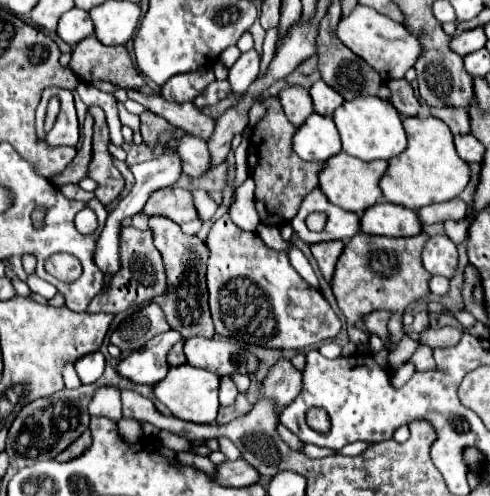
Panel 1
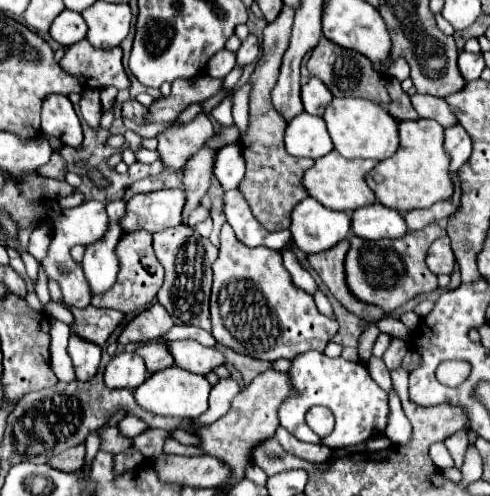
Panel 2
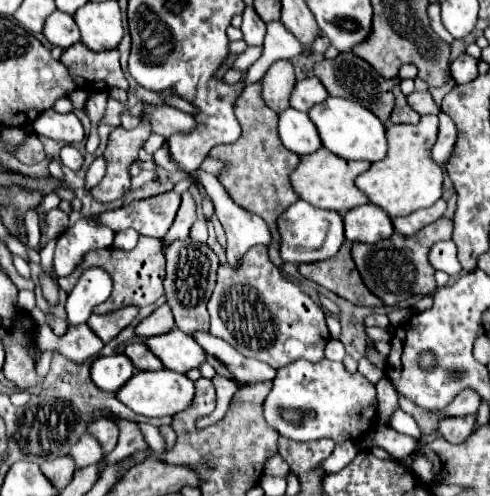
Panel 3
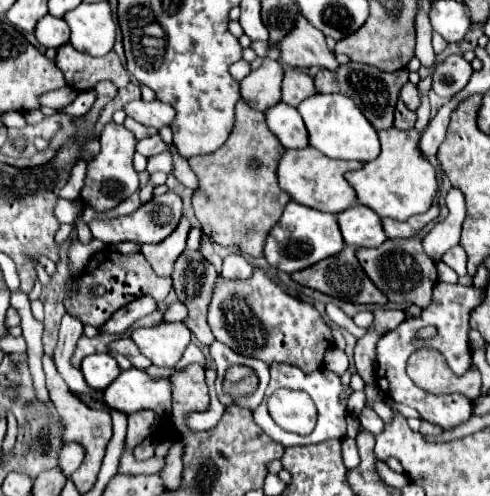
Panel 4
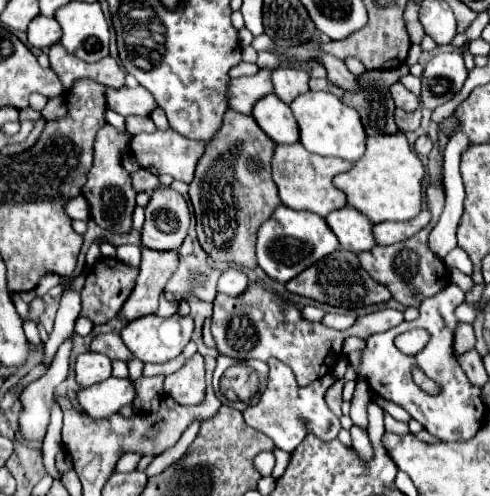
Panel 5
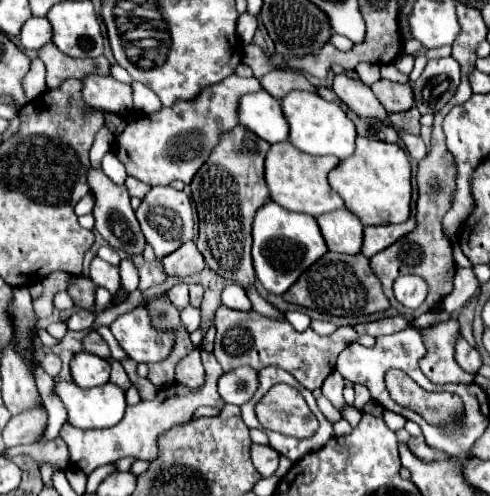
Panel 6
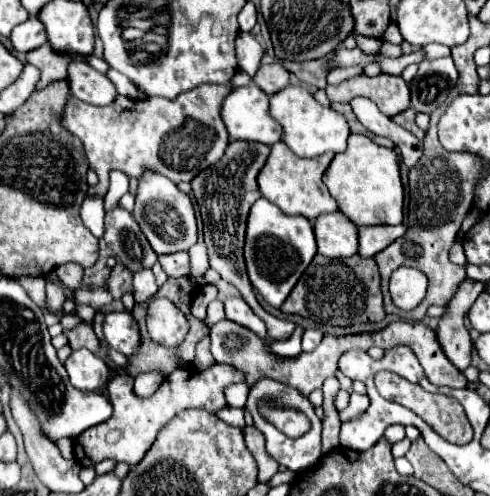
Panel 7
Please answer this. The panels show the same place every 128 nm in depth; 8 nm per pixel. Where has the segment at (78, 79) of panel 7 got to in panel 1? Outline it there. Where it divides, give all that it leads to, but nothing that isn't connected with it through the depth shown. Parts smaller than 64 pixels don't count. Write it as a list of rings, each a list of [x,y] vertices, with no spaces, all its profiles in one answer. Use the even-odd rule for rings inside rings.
[[[184,134],[180,140],[172,140],[170,144],[176,144],[176,152],[182,156],[182,170],[190,178],[202,178],[210,170],[210,152],[204,140]]]

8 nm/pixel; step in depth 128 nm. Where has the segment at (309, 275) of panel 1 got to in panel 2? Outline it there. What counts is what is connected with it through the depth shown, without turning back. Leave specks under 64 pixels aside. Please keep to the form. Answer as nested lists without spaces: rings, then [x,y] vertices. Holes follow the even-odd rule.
[[[316,290],[316,292],[314,292],[314,302],[316,302],[316,306],[318,306],[318,310],[320,310],[322,314],[326,314],[328,318],[334,318],[334,312],[332,312],[332,306],[330,306],[326,294],[322,294],[320,290]]]

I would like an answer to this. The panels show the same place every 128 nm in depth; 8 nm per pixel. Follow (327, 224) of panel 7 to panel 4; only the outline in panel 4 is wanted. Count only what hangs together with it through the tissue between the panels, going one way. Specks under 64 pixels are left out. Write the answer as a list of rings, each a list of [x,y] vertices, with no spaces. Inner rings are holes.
[[[354,204],[352,208],[336,214],[336,218],[346,244],[352,244],[356,248],[370,248],[380,246],[386,240],[380,216],[364,204]]]

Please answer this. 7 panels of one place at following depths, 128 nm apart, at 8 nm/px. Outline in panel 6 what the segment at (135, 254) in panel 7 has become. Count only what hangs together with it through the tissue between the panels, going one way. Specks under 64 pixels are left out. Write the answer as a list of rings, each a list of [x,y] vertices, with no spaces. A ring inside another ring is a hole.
[[[90,168],[88,170],[88,186],[90,186],[90,192],[94,194],[96,198],[96,206],[94,206],[94,218],[96,218],[96,230],[108,240],[108,244],[116,250],[122,250],[126,252],[128,256],[134,256],[134,254],[142,254],[144,250],[144,234],[138,226],[138,220],[136,220],[136,214],[130,206],[130,194],[126,190],[124,184],[114,184],[104,172],[102,168]]]

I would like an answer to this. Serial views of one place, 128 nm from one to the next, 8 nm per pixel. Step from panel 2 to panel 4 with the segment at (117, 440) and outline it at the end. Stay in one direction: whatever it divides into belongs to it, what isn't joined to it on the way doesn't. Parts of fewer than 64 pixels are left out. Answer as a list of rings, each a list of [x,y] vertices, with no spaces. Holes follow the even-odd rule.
[[[66,444],[60,452],[60,468],[66,476],[70,476],[84,460],[84,446],[80,444]]]

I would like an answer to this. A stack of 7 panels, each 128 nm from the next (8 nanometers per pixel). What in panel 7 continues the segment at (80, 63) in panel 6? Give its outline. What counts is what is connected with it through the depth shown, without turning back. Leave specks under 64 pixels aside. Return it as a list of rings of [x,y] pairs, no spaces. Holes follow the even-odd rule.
[[[44,44],[42,48],[30,50],[26,54],[26,58],[28,58],[28,64],[34,64],[42,72],[42,78],[40,78],[36,90],[46,88],[48,84],[52,84],[56,80],[66,80],[68,78],[68,64],[70,62],[74,62],[74,60],[86,62],[84,56],[64,56],[64,54],[54,52],[50,44]]]

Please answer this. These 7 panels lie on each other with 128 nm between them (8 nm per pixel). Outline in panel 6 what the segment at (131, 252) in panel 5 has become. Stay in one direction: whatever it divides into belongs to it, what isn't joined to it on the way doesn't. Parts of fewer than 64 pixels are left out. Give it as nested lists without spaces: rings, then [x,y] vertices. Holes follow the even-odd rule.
[[[122,258],[122,262],[120,262],[120,276],[122,276],[122,288],[126,292],[134,292],[138,288],[140,276],[138,276],[138,268],[134,266],[132,258]]]

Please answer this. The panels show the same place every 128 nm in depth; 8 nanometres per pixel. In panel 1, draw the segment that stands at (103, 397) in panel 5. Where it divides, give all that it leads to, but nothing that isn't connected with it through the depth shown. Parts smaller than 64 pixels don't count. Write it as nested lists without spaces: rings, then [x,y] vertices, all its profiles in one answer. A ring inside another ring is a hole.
[[[182,364],[176,368],[168,370],[168,376],[156,384],[156,398],[166,404],[166,408],[180,420],[186,422],[194,422],[194,424],[212,424],[216,420],[218,414],[218,388],[220,388],[220,376],[204,370],[204,368],[196,368],[190,364]]]

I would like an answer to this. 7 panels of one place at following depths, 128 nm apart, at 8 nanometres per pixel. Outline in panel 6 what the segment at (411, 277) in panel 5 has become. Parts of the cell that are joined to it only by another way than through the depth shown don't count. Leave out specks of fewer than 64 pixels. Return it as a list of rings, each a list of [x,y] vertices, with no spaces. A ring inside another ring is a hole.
[[[450,102],[440,112],[436,112],[434,126],[432,126],[430,154],[424,160],[420,160],[420,164],[418,164],[418,174],[416,174],[416,182],[418,182],[418,202],[416,202],[418,226],[416,226],[416,230],[410,232],[408,236],[400,238],[396,244],[392,244],[392,248],[388,248],[384,252],[378,252],[376,256],[370,258],[370,268],[380,278],[384,294],[388,296],[392,306],[402,314],[410,314],[412,318],[420,316],[426,310],[436,308],[452,292],[452,278],[454,278],[454,272],[456,272],[454,260],[452,260],[452,246],[446,240],[446,236],[442,234],[442,222],[440,222],[444,212],[448,212],[448,208],[452,204],[452,192],[456,188],[456,184],[454,184],[456,168],[452,164],[452,154],[446,148],[446,138],[444,138],[444,132],[442,132],[442,120],[448,112],[450,112]],[[402,274],[416,274],[416,276],[422,276],[426,280],[426,284],[430,288],[430,306],[424,306],[424,308],[418,308],[418,310],[400,308],[400,302],[396,302],[394,296],[392,296],[392,282]]]

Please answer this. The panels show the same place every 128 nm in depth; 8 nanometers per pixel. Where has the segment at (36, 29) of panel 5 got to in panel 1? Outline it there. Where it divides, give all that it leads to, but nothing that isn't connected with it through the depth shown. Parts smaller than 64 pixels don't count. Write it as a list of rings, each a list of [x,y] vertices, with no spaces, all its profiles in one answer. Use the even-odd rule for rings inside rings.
[[[80,8],[68,10],[58,22],[58,36],[72,46],[92,34],[94,34],[94,22],[90,14]]]

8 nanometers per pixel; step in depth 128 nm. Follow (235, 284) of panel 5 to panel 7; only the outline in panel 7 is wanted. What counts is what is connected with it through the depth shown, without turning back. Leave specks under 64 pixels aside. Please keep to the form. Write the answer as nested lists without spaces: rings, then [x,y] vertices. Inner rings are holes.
[[[228,296],[224,300],[226,306],[226,318],[234,320],[238,324],[244,324],[246,328],[250,328],[252,332],[256,332],[258,336],[266,336],[266,324],[252,312],[252,308],[242,300],[242,296]]]

